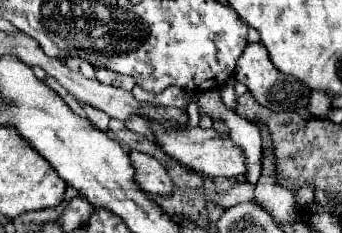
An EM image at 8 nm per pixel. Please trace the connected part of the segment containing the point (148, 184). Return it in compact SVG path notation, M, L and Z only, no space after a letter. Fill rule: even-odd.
M132 152L130 158L132 158L132 166L136 168L136 180L146 192L158 196L170 196L174 192L174 184L168 172L156 158L142 152Z

